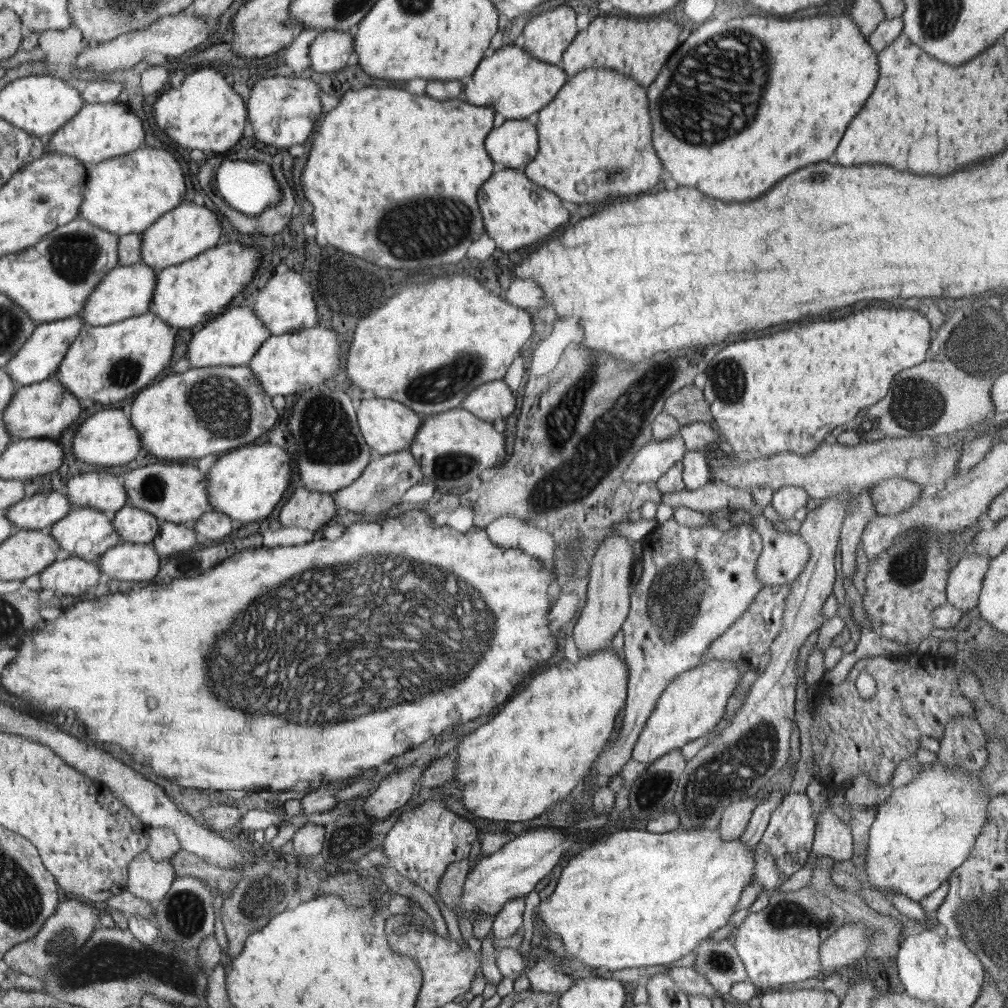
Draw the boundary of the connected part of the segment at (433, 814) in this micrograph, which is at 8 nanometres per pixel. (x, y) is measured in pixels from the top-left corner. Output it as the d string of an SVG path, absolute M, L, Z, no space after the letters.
M437 795L434 799L425 800L418 808L400 814L394 826L388 831L383 840L383 851L389 858L390 868L395 868L400 874L416 882L429 894L435 896L451 940L456 940L460 946L466 945L459 929L459 917L440 898L438 887L446 869L464 860L470 854L472 843L479 835L478 828L468 820L461 818L452 810L445 809L444 801Z

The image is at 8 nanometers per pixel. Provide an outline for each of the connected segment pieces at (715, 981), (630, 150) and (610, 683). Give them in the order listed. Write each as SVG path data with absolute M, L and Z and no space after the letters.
M704 939L696 949L695 969L718 993L728 994L732 985L748 980L745 964L740 960L732 940Z
M605 67L587 68L564 83L558 94L539 110L537 133L538 152L523 166L525 175L568 202L602 202L612 198L635 198L652 192L665 176L660 176L662 164L652 148L652 128L648 114L646 90L630 80L631 76Z
M611 642L606 650L602 653L590 653L585 657L580 657L578 662L570 662L564 658L558 662L556 666L551 666L548 670L540 672L530 684L518 694L512 697L503 709L494 719L488 723L480 725L477 730L472 732L469 736L463 736L459 742L456 743L456 760L454 783L458 784L462 790L462 798L457 796L464 808L477 816L478 818L487 820L508 820L508 822L523 822L530 821L539 817L542 813L551 810L555 804L559 803L563 798L570 796L570 792L576 791L585 780L585 776L589 774L595 760L601 756L602 751L606 749L606 742L612 736L614 726L616 726L616 718L620 716L620 712L624 711L626 707L626 691L628 691L628 663L625 657L620 657L614 649L612 649Z

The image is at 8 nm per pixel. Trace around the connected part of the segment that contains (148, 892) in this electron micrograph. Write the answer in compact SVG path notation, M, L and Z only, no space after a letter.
M144 850L130 864L129 884L125 890L154 904L164 898L175 876L175 868L170 860L155 861Z

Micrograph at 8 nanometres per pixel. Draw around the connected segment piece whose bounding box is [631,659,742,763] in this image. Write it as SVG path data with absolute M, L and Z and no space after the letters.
M703 660L698 667L680 673L660 695L656 709L650 713L631 758L636 762L654 762L663 754L682 748L687 743L708 736L724 716L732 692L742 679L742 671L731 660Z

